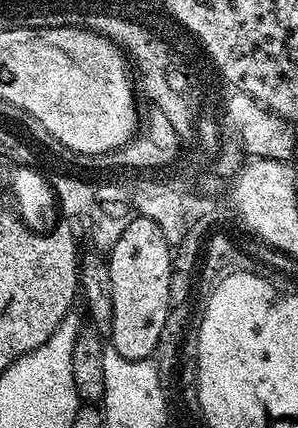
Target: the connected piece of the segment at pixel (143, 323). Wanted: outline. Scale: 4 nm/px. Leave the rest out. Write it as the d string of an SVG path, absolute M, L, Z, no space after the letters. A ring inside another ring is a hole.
M134 215L130 224L127 226L123 234L119 237L119 242L110 249L107 253L109 269L111 270L111 302L113 303L113 327L111 329L111 346L119 355L128 360L148 360L154 354L153 351L157 348L157 343L166 335L163 330L163 322L167 322L171 305L168 300L168 284L171 282L171 274L173 270L174 253L171 251L171 245L167 242L167 238L163 238L163 230L159 230L159 226L155 226L155 222L151 222L151 218L146 216Z

